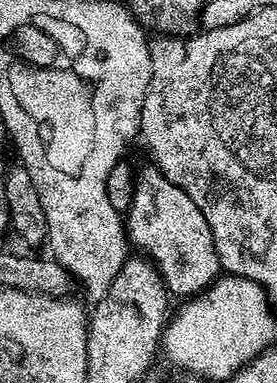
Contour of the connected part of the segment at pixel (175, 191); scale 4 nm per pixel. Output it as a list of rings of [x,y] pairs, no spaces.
[[[148,164],[135,174],[135,191],[131,207],[125,211],[125,225],[130,245],[154,262],[168,291],[175,297],[194,297],[206,291],[220,275],[222,266],[209,232],[209,220],[201,216],[201,208],[166,178],[158,166]]]

